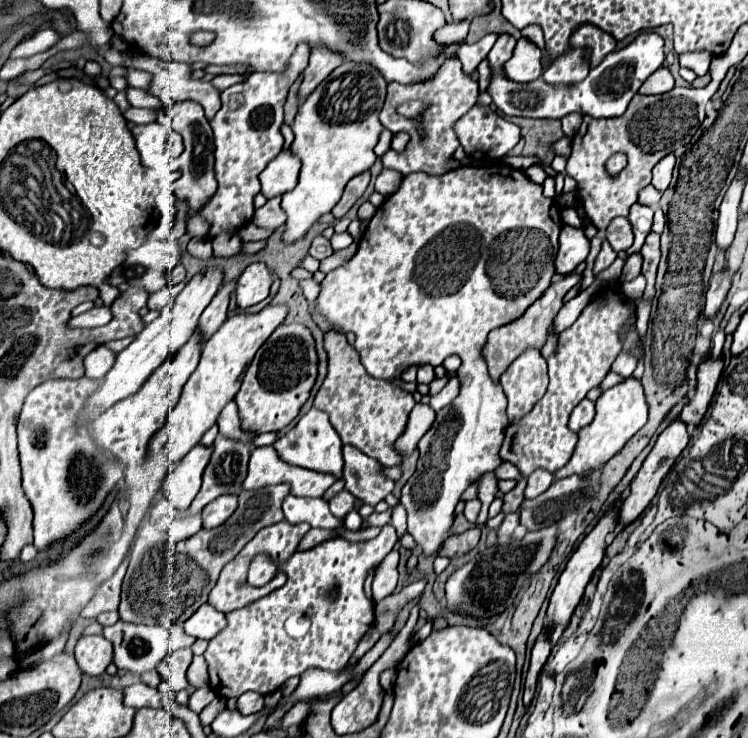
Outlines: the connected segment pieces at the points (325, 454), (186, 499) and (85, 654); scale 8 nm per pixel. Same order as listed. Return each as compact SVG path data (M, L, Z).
M311 408L285 436L281 436L275 444L275 450L281 460L293 466L303 466L309 470L319 470L319 472L331 472L335 476L341 476L343 468L343 458L341 458L341 438L335 432L335 428L329 422L329 416L321 410Z
M197 444L167 476L163 484L163 492L165 492L165 498L169 498L169 502L175 508L187 508L197 496L201 488L203 468L207 466L211 452L213 452L213 446Z
M81 636L75 648L75 660L85 674L99 676L113 660L113 644L101 636Z

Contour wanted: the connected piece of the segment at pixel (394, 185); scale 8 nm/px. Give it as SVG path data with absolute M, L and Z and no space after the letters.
M383 170L383 172L379 174L377 182L375 182L375 190L381 192L383 196L391 196L391 194L399 188L401 178L403 178L403 176L401 176L399 172L395 172L395 170Z

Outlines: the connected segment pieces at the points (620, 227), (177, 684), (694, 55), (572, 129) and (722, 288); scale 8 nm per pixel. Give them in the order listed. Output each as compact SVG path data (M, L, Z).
M615 218L607 228L607 240L615 252L627 250L633 244L631 222L627 218Z
M189 648L185 650L171 650L157 666L161 678L165 682L169 682L169 686L179 692L183 688L189 688L189 682L185 678L185 672L191 664L191 658L193 658L193 652Z
M695 51L679 55L680 66L693 70L697 76L707 74L709 62L711 62L711 54L709 52Z
M571 113L561 119L562 130L567 137L573 137L582 123L582 115Z
M721 270L719 274L711 276L709 288L705 292L705 308L703 308L705 318L713 318L719 312L729 288L731 288L731 276L727 274L727 270Z

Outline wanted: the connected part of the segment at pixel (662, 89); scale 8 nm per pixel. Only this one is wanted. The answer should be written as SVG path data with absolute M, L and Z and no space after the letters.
M669 68L655 70L649 80L643 82L643 88L639 88L639 94L665 94L675 86L675 78L671 76Z

